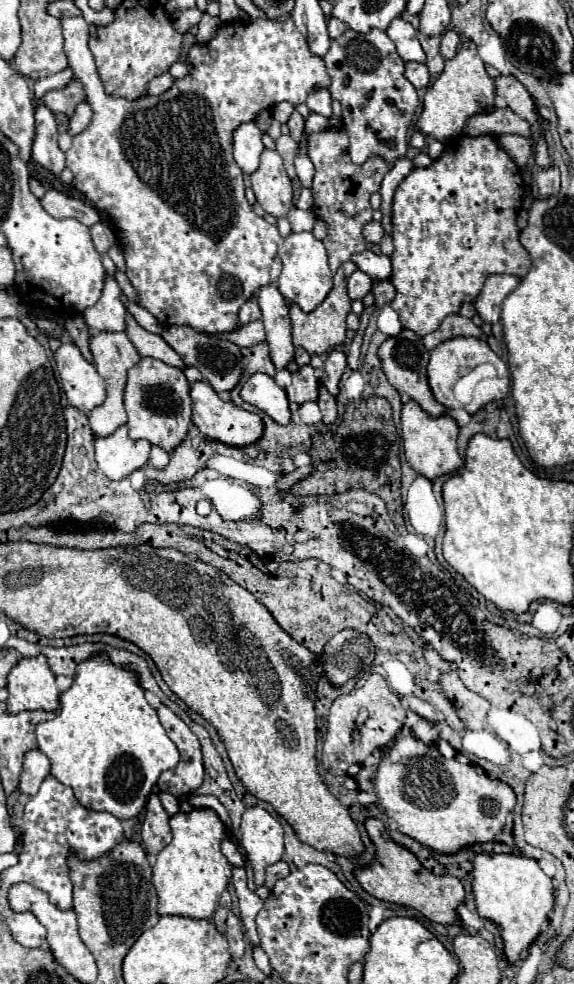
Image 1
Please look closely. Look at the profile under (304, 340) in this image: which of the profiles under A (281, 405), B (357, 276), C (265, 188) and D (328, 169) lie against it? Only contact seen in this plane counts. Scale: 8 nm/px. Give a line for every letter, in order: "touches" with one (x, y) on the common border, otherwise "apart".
A: apart
B: touches (346, 285)
C: apart
D: touches (340, 265)

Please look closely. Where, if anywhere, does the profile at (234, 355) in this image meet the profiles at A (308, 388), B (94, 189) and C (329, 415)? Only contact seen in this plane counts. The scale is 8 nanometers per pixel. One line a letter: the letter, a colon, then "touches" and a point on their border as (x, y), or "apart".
A: apart
B: touches (189, 327)
C: apart

